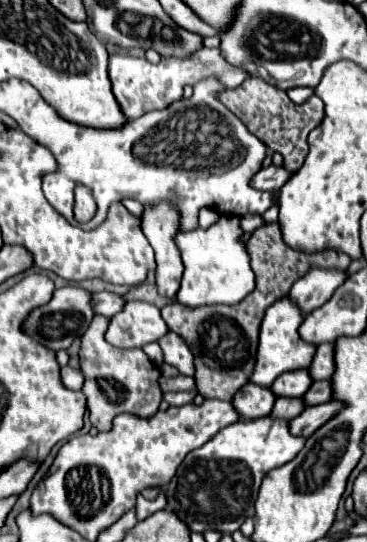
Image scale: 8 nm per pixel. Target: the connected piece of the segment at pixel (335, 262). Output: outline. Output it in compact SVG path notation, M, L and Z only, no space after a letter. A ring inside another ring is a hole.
M278 223L258 227L246 243L246 251L250 257L250 267L256 273L256 289L246 295L238 305L206 305L206 307L184 307L180 303L170 303L162 309L162 319L168 329L184 337L194 353L196 363L196 385L204 397L216 397L230 401L232 395L248 383L248 373L252 373L252 365L256 361L258 347L258 329L264 317L264 311L286 297L292 283L304 277L310 269L340 269L346 271L350 259L340 251L320 251L320 253L298 253L284 245Z

